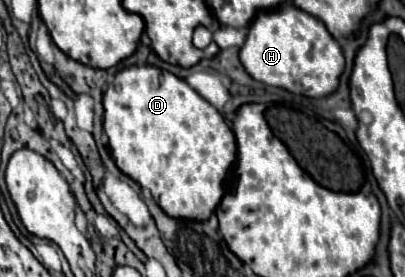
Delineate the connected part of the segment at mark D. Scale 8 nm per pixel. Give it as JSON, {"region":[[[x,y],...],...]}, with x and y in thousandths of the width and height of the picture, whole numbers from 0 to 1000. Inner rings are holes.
{"region":[[[326,235],[286,264],[257,357],[257,473],[301,625],[365,682],[385,733],[435,791],[514,791],[553,704],[553,646],[583,581],[583,509],[553,422],[454,285],[375,235]]]}

